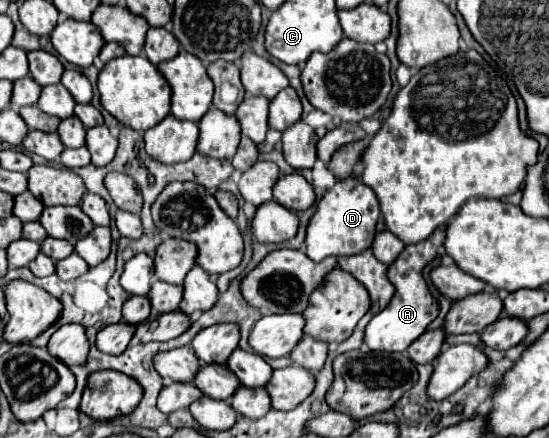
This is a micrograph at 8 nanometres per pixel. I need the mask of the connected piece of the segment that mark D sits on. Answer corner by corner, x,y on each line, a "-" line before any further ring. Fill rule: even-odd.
349,177
349,179
341,179
333,189
329,189
317,203
317,209
307,225
307,233
305,233
305,253
309,259
313,261
323,261
325,257
341,257
341,255
351,255
351,253
361,253
365,249
369,249
373,245
375,239
375,225
379,219
379,203
375,201
375,193
371,193
371,189
367,189
367,185
359,183
357,179

